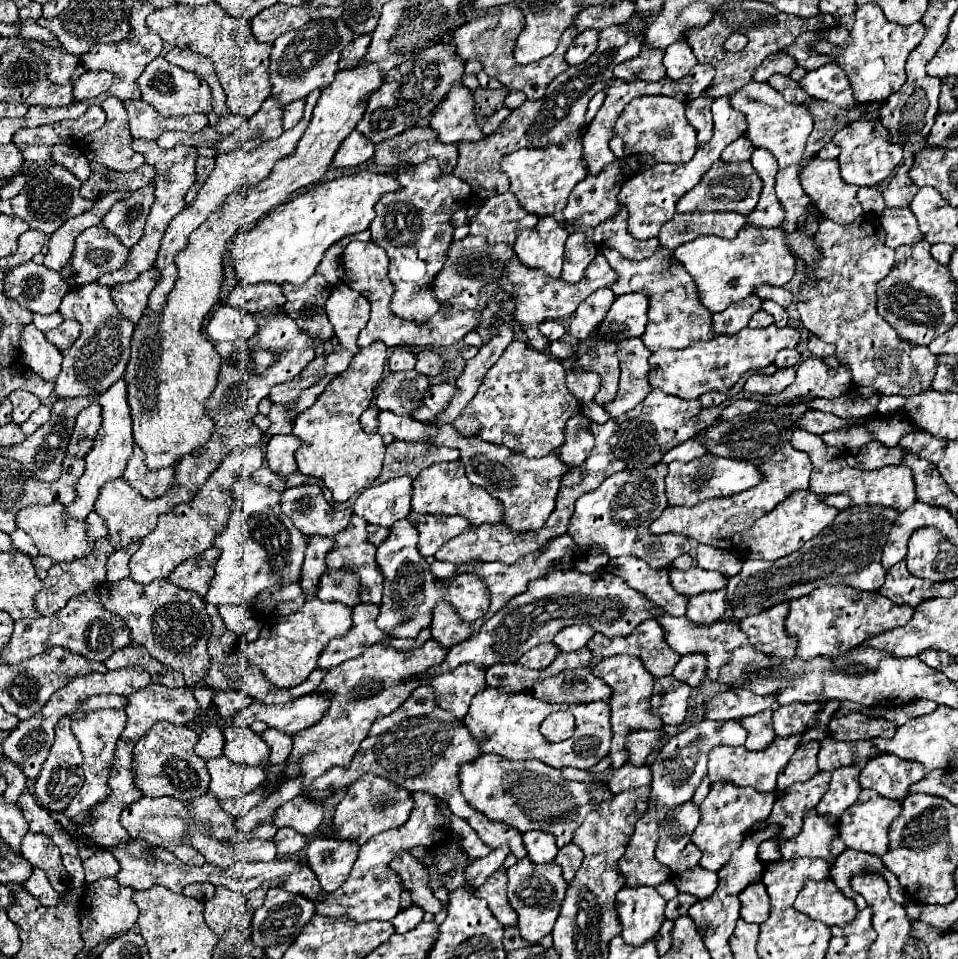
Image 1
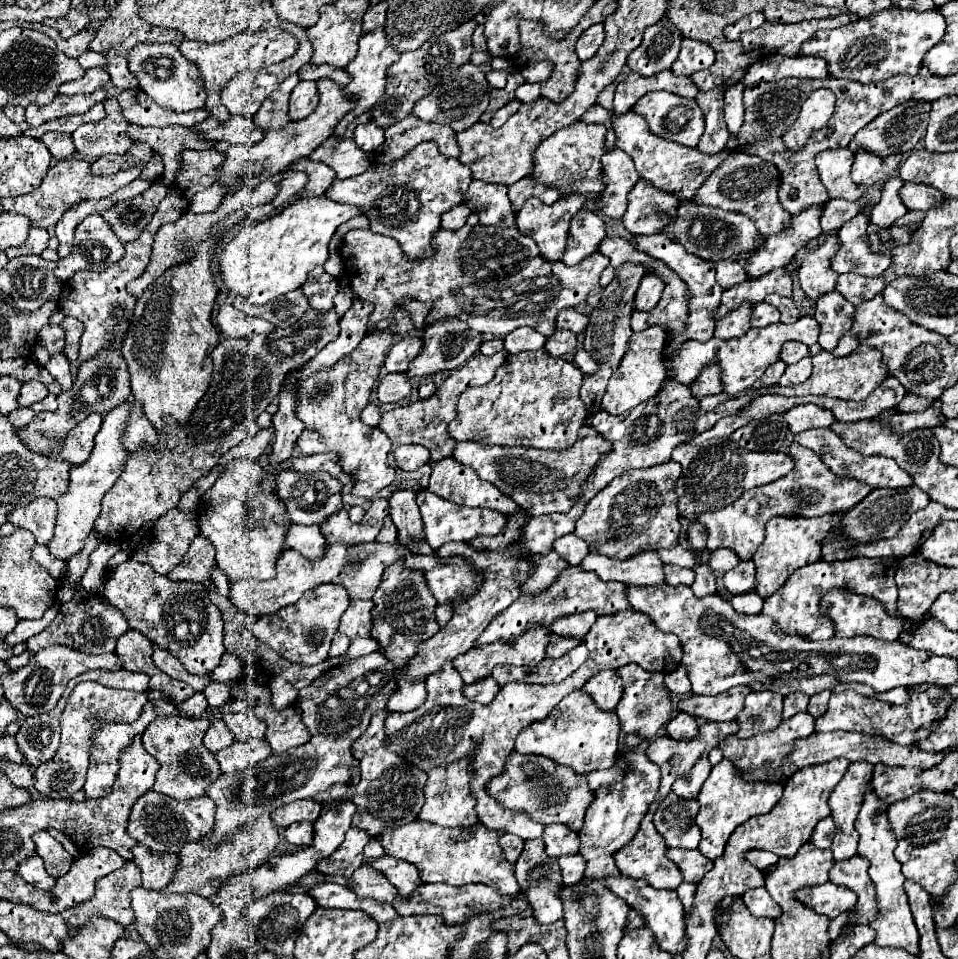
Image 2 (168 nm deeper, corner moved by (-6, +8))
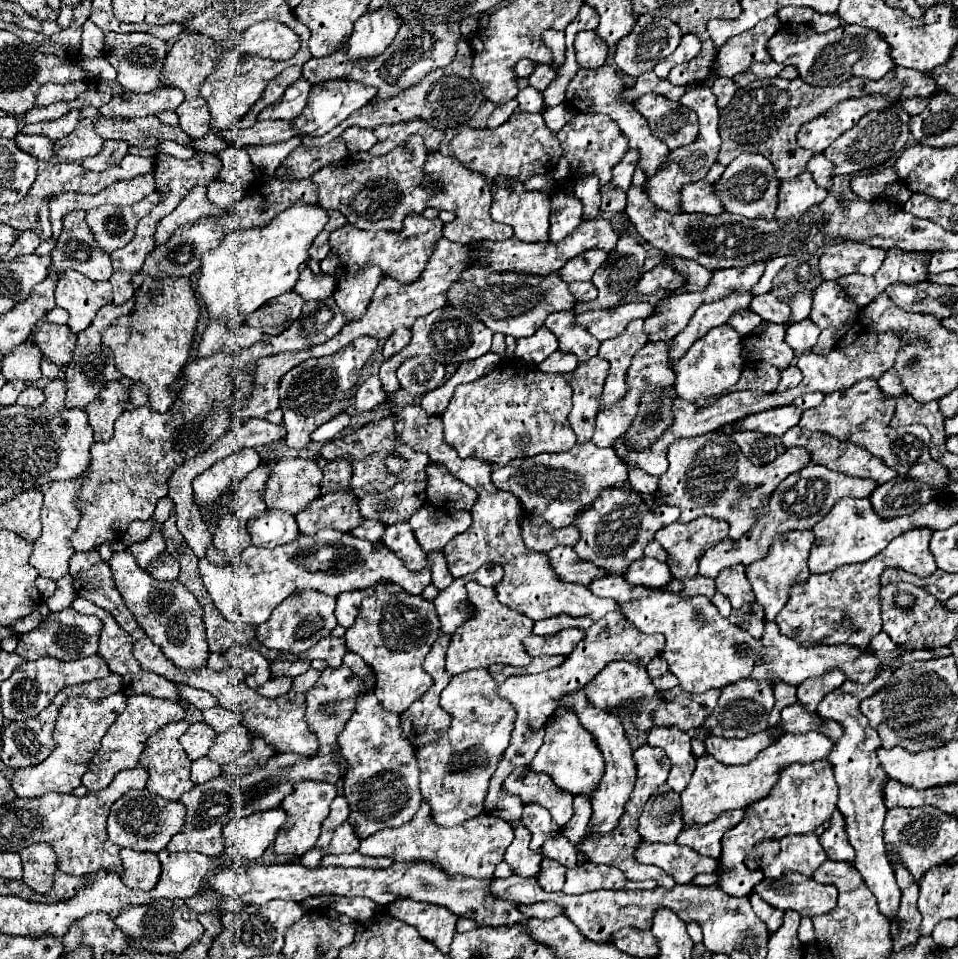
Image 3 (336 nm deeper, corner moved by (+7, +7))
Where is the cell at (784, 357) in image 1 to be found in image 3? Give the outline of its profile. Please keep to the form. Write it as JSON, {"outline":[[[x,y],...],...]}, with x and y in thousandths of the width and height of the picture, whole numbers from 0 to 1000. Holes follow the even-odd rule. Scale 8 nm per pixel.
{"outline":[[[795,336],[787,346],[775,352],[775,359],[793,375],[818,386],[829,375],[829,365],[818,355],[820,340]]]}

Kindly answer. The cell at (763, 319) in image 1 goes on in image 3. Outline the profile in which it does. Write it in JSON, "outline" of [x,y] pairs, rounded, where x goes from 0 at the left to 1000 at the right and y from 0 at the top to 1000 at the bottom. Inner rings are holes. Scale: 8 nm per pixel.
{"outline":[[[770,323],[762,330],[760,338],[772,348],[772,350],[779,350],[783,348],[791,338],[795,338],[795,332],[789,327],[789,325],[783,325],[783,323]]]}

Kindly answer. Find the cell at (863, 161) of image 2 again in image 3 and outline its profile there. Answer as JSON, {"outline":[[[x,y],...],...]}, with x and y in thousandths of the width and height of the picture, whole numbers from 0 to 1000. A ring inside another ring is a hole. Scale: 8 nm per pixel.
{"outline":[[[923,175],[923,177],[916,177],[912,181],[906,181],[906,184],[891,184],[887,190],[887,196],[898,206],[910,211],[910,209],[921,204],[923,194],[929,190],[935,190],[935,181],[931,175]]]}

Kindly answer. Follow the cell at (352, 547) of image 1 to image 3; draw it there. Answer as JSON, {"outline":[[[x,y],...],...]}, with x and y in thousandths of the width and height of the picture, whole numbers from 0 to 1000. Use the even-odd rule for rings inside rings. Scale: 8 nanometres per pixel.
{"outline":[[[361,478],[340,484],[338,498],[334,505],[336,517],[324,530],[309,536],[309,544],[315,557],[330,557],[332,553],[338,553],[338,551],[347,551],[353,555],[367,555],[367,551],[374,551],[374,546],[380,544],[372,528],[372,517],[365,513],[365,496],[367,496],[367,486]]]}

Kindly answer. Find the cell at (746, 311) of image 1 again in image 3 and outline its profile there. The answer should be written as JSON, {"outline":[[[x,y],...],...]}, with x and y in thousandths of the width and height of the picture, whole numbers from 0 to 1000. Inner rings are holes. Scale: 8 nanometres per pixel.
{"outline":[[[754,338],[741,344],[737,350],[729,352],[720,361],[720,365],[704,380],[706,388],[704,407],[708,415],[716,419],[727,419],[733,413],[749,413],[770,398],[777,386],[775,380],[777,377],[772,373],[772,350],[770,346],[766,346],[766,342],[762,342],[762,338]]]}

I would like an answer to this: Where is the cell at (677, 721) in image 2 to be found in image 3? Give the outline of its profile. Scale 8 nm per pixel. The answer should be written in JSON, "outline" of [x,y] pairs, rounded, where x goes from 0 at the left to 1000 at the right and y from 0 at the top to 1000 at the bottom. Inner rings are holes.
{"outline":[[[681,759],[676,765],[676,776],[691,780],[701,792],[701,803],[695,813],[704,826],[712,826],[720,815],[727,801],[727,788],[722,786],[722,767],[718,763],[708,763],[708,759]]]}

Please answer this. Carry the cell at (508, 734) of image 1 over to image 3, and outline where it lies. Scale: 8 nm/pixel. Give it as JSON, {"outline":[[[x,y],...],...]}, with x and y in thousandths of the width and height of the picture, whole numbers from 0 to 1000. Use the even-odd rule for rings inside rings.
{"outline":[[[578,742],[570,753],[570,767],[566,778],[562,780],[557,792],[553,799],[557,805],[572,807],[587,824],[593,824],[597,828],[612,828],[616,830],[620,822],[624,820],[624,813],[630,805],[630,792],[628,784],[624,784],[624,778],[620,776],[616,763],[612,763],[603,755],[603,747],[599,742]]]}

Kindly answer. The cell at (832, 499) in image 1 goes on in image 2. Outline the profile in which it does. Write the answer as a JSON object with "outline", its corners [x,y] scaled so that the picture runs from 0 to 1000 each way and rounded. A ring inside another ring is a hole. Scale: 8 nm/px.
{"outline":[[[828,462],[824,466],[824,474],[830,479],[830,491],[826,495],[819,495],[817,499],[809,504],[801,504],[801,508],[788,508],[780,514],[776,514],[769,525],[757,531],[748,531],[742,535],[730,537],[730,545],[734,545],[740,554],[740,564],[738,572],[763,572],[769,577],[771,585],[782,585],[786,583],[786,577],[799,562],[799,547],[803,541],[809,537],[817,539],[857,539],[863,535],[876,535],[876,533],[886,533],[892,529],[897,522],[901,522],[911,508],[907,508],[901,502],[870,495],[863,485],[857,481],[857,474],[851,474],[851,470],[842,466],[834,466]]]}

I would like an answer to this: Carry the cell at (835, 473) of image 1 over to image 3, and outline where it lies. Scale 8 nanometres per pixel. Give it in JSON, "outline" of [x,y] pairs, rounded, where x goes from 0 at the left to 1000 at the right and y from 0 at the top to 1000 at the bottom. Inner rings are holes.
{"outline":[[[829,444],[825,446],[818,455],[814,455],[816,459],[816,465],[818,467],[827,467],[827,465],[835,465],[835,467],[841,467],[846,471],[846,478],[848,482],[852,484],[860,484],[862,488],[871,490],[871,492],[879,492],[883,496],[894,496],[894,498],[908,498],[912,501],[914,505],[923,505],[927,501],[931,501],[935,496],[935,492],[931,488],[927,488],[919,478],[910,475],[908,471],[904,471],[902,467],[896,467],[887,461],[875,461],[873,457],[864,455],[864,453],[858,453],[858,450],[846,450],[846,448],[839,448],[835,444]]]}

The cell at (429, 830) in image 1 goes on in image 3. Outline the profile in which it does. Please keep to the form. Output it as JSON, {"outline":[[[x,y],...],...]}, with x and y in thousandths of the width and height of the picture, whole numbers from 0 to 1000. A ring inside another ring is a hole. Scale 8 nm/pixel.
{"outline":[[[507,699],[478,703],[459,724],[459,736],[472,745],[472,755],[457,774],[434,784],[438,801],[438,824],[457,861],[470,863],[503,849],[509,813],[518,792],[524,790],[537,759],[537,740],[530,730],[518,724],[518,711]]]}

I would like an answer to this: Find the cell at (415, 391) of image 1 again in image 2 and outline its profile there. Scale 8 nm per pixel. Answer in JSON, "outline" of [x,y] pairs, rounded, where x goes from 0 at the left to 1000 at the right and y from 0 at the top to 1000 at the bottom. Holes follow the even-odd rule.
{"outline":[[[404,389],[394,404],[394,416],[400,422],[412,422],[429,410],[429,395],[425,389]]]}

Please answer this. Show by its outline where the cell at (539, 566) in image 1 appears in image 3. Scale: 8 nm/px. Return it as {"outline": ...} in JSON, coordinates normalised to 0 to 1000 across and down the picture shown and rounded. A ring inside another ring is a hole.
{"outline":[[[334,553],[328,559],[313,557],[307,565],[288,571],[259,569],[248,590],[228,592],[211,582],[209,596],[225,634],[242,649],[248,649],[251,640],[251,647],[257,651],[278,649],[286,632],[299,621],[324,613],[342,621],[353,621],[363,615],[382,615],[397,605],[409,605],[428,619],[441,619],[441,615],[451,609],[449,594],[428,596],[399,565],[376,563],[351,553]]]}

